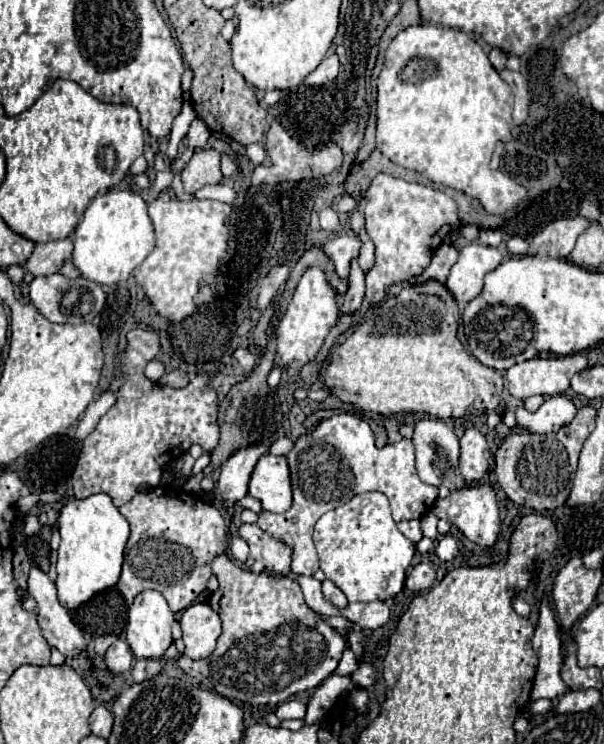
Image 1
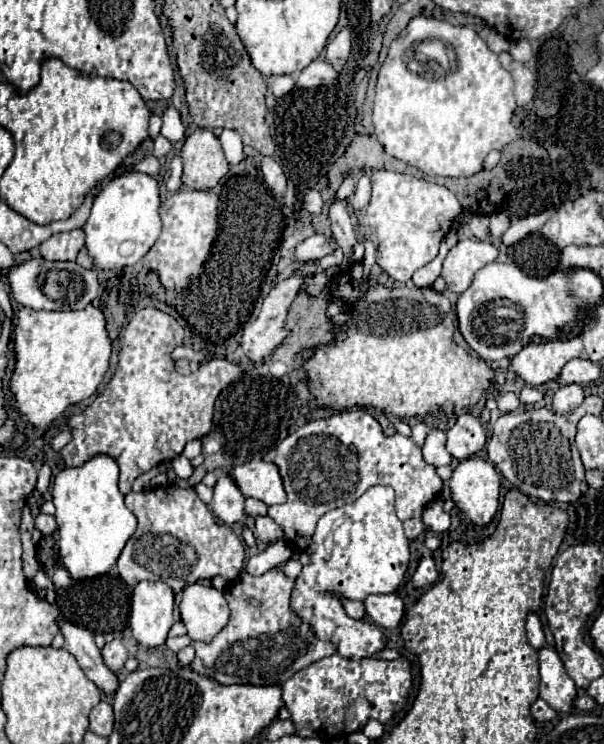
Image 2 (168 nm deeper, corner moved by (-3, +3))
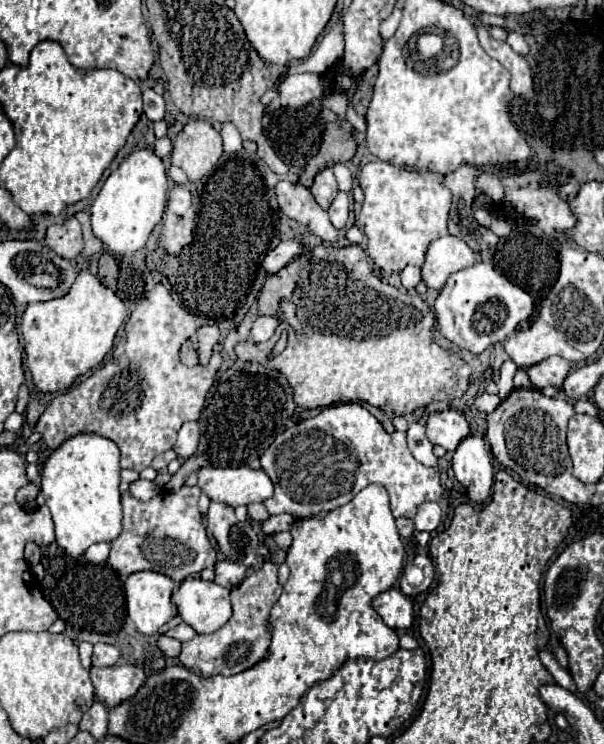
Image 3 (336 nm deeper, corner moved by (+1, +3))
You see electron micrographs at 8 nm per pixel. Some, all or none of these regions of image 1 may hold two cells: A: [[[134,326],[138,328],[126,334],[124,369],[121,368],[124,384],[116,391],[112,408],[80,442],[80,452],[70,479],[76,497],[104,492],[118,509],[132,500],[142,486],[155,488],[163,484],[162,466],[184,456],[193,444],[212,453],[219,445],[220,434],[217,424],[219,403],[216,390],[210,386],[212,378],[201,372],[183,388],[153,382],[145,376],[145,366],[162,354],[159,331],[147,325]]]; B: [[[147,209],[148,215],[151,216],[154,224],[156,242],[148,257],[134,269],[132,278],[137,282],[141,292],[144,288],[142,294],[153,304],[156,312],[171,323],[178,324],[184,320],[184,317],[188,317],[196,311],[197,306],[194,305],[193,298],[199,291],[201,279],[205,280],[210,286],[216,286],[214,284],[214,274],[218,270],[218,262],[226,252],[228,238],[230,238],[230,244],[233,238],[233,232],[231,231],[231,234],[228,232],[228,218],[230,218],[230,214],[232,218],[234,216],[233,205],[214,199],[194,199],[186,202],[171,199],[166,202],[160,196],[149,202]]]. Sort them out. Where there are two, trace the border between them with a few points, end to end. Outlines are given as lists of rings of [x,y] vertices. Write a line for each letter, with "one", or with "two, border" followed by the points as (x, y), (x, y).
A: one
B: one

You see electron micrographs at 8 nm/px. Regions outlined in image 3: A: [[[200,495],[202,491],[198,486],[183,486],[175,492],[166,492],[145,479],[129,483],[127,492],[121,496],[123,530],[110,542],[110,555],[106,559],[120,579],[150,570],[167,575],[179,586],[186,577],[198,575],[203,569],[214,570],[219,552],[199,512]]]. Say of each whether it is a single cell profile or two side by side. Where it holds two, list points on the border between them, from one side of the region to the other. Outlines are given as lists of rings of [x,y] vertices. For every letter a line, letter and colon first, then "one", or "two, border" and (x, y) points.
A: two, border (160, 491), (145, 501), (138, 500), (130, 493), (125, 492)

